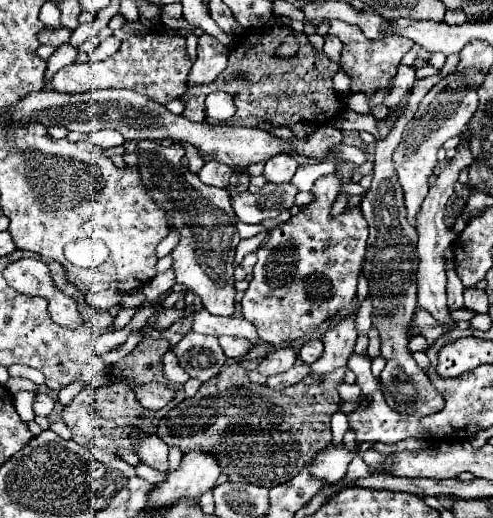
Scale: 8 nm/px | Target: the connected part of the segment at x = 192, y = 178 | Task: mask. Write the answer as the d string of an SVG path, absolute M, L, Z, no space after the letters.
M149 139L127 141L125 153L137 153L141 181L149 191L153 203L163 207L171 215L171 231L179 233L179 245L171 251L175 271L175 283L187 287L187 291L201 297L203 307L213 313L231 317L235 311L235 279L233 279L233 255L241 241L237 233L237 217L229 203L227 189L209 187L181 163L185 149L177 143L165 147Z

